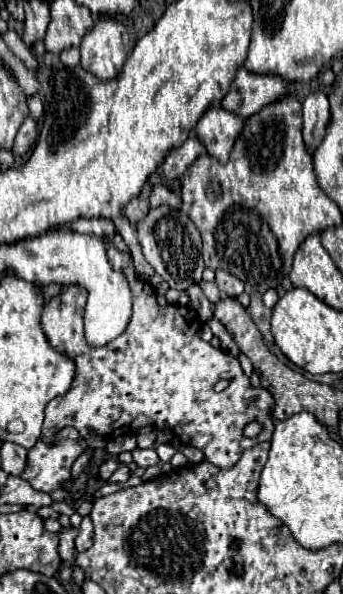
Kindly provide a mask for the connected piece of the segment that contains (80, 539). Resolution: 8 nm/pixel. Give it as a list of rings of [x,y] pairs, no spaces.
[[[84,516],[82,524],[80,524],[80,532],[76,536],[76,550],[78,552],[84,552],[84,550],[88,550],[92,546],[92,534],[94,534],[92,520],[90,520],[90,516]]]

